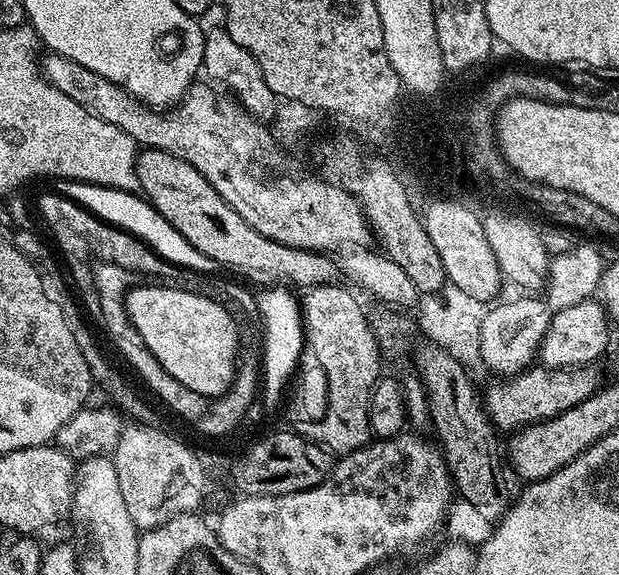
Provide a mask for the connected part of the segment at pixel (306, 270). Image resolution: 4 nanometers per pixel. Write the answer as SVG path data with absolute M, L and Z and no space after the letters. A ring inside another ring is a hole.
M144 147L135 157L135 173L139 179L139 192L170 226L219 266L240 272L244 281L258 286L291 285L306 290L340 279L340 265L336 261L334 264L330 255L278 244L249 227L245 218L241 218L241 214L209 186L207 179L189 166L189 162L160 148Z

